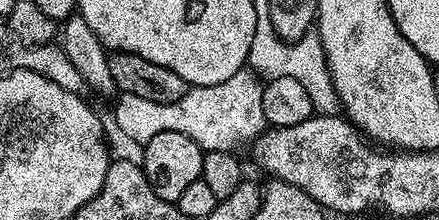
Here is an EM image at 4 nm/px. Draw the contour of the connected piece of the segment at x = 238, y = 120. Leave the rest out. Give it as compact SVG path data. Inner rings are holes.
M246 67L235 71L235 75L223 83L190 88L189 93L175 103L151 103L151 99L139 99L139 95L121 93L113 109L113 117L122 135L138 143L150 141L163 131L179 131L196 141L202 150L232 150L237 147L233 145L252 142L267 128L263 115L262 88L257 73Z

